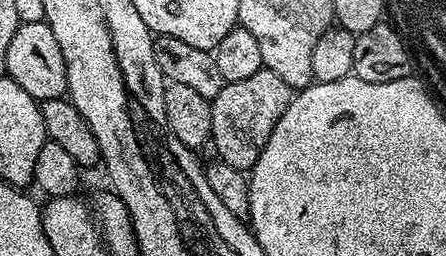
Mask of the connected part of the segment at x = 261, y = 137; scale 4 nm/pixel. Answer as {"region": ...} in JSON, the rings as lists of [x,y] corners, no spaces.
{"region":[[[263,67],[240,82],[223,83],[220,94],[216,94],[216,98],[210,101],[210,140],[217,159],[232,166],[237,172],[249,173],[258,160],[260,150],[268,142],[276,122],[280,122],[280,114],[284,114],[295,95],[295,89],[290,88],[288,82]]]}

